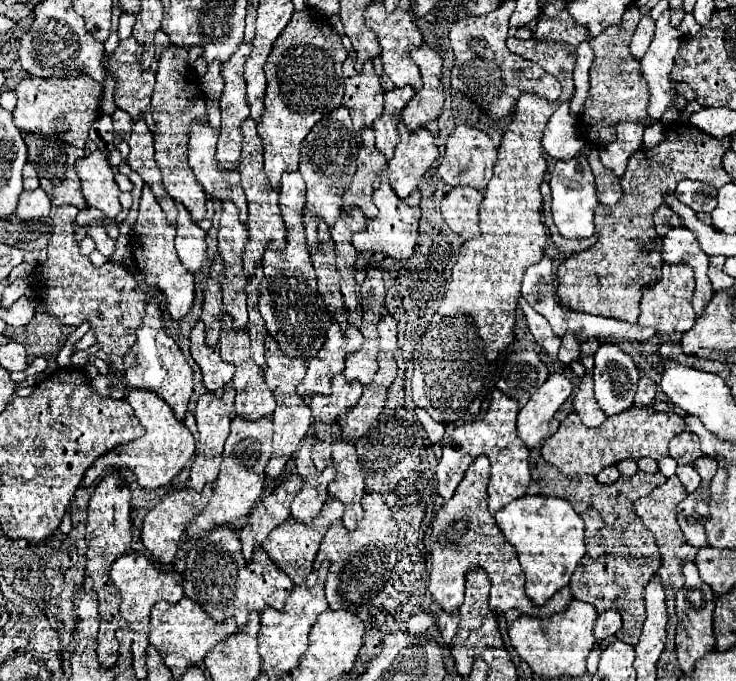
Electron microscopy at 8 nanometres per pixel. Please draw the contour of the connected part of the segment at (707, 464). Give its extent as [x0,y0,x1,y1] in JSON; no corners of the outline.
[694,455,718,483]

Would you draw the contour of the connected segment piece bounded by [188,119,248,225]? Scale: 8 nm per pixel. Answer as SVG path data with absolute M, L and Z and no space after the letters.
M194 119L190 125L190 141L188 141L188 163L192 171L196 173L200 185L204 187L206 195L212 195L216 199L230 199L238 209L240 209L240 221L246 225L248 219L248 207L246 207L246 197L240 185L240 173L238 171L226 171L220 169L216 161L216 141L218 141L218 129L210 127L210 123Z

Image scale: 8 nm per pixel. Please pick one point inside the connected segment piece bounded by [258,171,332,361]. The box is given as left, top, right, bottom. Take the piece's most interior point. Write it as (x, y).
(296, 316)

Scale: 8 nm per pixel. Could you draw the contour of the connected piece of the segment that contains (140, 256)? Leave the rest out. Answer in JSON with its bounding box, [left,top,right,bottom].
[130,185,194,319]

